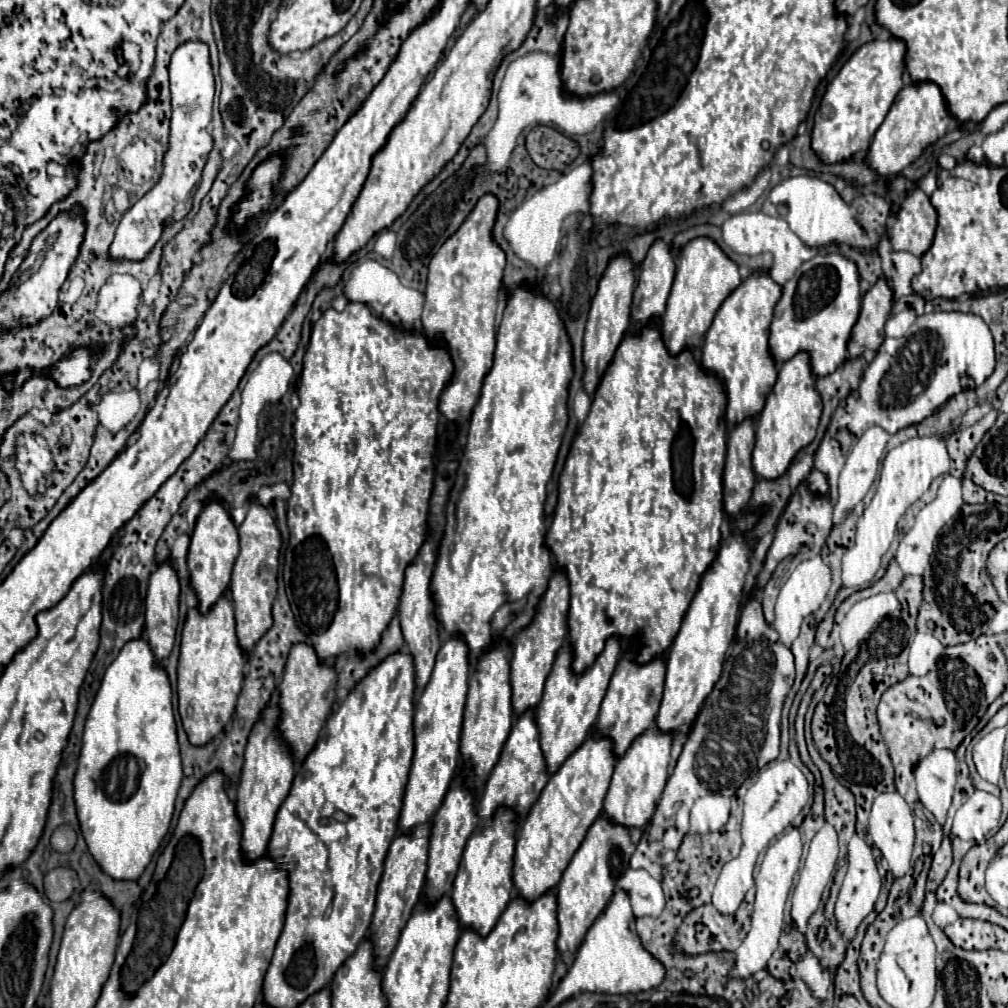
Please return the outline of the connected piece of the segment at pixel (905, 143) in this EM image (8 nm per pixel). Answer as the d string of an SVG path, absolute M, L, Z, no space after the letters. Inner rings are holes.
M918 81L906 85L894 99L884 123L878 127L874 141L868 151L868 163L878 171L880 177L892 179L904 167L920 157L924 147L932 145L936 139L944 137L952 123L952 113L946 105L946 99L940 87L932 81Z

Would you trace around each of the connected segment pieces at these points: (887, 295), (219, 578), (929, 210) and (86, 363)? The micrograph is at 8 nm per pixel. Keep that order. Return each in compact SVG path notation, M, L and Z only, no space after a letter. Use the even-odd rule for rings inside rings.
M880 277L862 299L860 317L854 325L854 333L848 345L850 357L860 357L864 349L876 351L884 341L884 323L892 311L892 289L886 277Z
M210 499L204 503L202 513L196 519L192 537L190 537L190 549L188 549L188 569L190 569L190 583L198 595L198 607L202 613L210 609L218 597L224 595L230 583L232 567L238 557L238 531L236 525L228 513L228 509L216 501Z
M916 187L910 195L906 195L906 199L900 205L900 211L892 219L892 227L890 227L892 249L894 251L908 251L908 253L920 257L922 253L926 253L926 249L930 249L932 239L934 239L934 231L936 231L936 209L932 207L928 195L920 187Z
M94 345L94 349L76 349L72 355L62 357L58 361L58 369L54 369L54 379L62 387L74 387L80 385L90 377L90 361L94 361L94 355L102 349L102 345Z

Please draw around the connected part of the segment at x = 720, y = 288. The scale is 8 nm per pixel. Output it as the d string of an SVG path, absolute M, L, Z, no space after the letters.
M696 237L688 241L678 253L678 271L672 283L672 291L666 303L666 311L662 315L662 337L666 349L676 355L684 349L696 349L702 341L718 305L742 283L738 273L738 265L720 249L716 241L710 237Z

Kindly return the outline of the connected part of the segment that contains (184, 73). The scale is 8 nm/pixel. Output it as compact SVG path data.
M188 41L172 53L170 61L170 93L172 93L172 119L168 149L162 161L162 175L158 183L140 197L128 213L122 217L114 243L110 245L110 255L114 259L140 261L154 247L162 235L162 225L166 221L182 219L192 207L192 195L200 183L200 175L212 149L210 119L212 119L212 99L214 99L214 75L208 61L208 45L202 41Z

